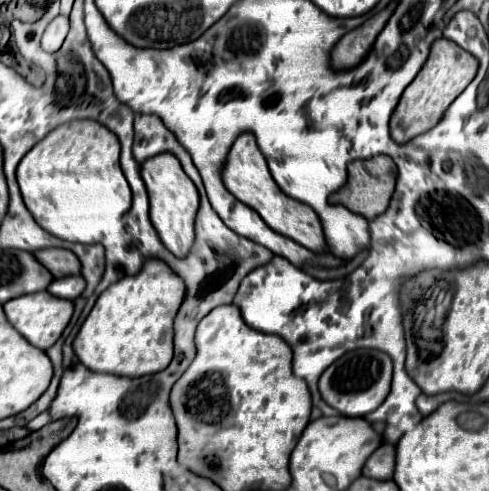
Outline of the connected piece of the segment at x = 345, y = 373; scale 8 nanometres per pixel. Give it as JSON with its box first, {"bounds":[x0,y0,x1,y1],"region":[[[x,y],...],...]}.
{"bounds":[319,349,393,417],"region":[[[377,349],[349,351],[323,371],[323,375],[319,379],[319,393],[321,393],[323,401],[329,407],[337,409],[341,415],[365,417],[367,413],[375,411],[389,395],[391,371],[393,371],[391,357],[383,351],[377,351]]]}

